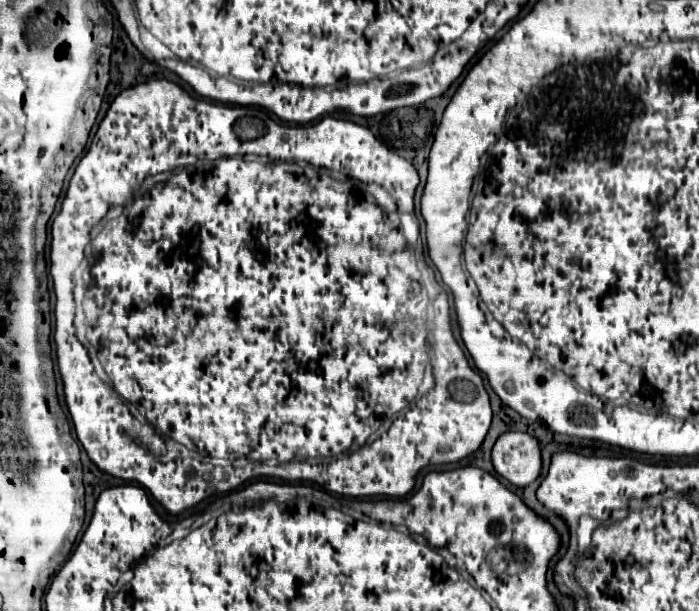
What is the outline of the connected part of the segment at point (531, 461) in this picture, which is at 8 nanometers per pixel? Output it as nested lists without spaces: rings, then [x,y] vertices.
[[[504,432],[491,451],[496,472],[514,486],[532,484],[542,470],[540,444],[526,432]]]

